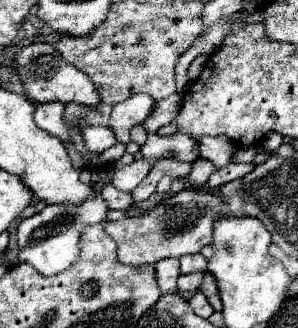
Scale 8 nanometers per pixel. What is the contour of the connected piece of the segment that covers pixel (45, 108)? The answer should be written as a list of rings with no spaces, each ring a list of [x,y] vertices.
[[[43,102],[37,104],[35,108],[35,122],[47,130],[53,136],[59,136],[61,140],[69,140],[77,146],[77,140],[81,140],[81,136],[77,134],[77,130],[69,130],[63,122],[63,104],[61,102]]]

